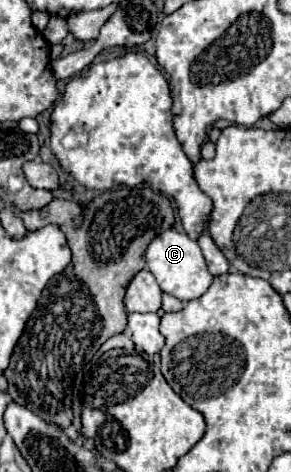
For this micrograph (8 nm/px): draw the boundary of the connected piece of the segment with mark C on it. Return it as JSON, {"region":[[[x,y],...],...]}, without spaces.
{"region":[[[173,227],[167,229],[165,233],[157,235],[149,243],[145,259],[147,259],[147,269],[155,275],[161,291],[169,293],[169,295],[173,295],[185,303],[201,297],[209,289],[209,285],[213,283],[213,275],[209,273],[209,269],[205,265],[205,257],[201,253],[197,241],[189,239],[185,233],[175,231]]]}

